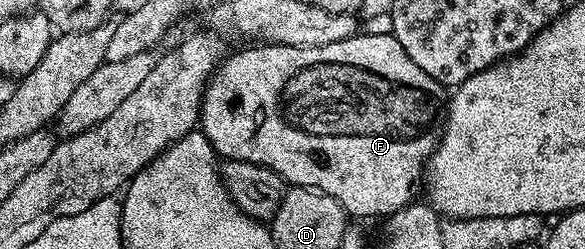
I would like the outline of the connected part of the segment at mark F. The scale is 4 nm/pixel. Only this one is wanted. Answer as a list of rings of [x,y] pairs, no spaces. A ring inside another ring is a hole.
[[[358,32],[352,38],[339,40],[335,44],[323,44],[322,46],[283,46],[280,44],[253,44],[250,50],[241,50],[224,59],[216,67],[215,73],[208,79],[205,87],[205,95],[201,98],[201,117],[199,119],[200,133],[210,142],[214,150],[222,159],[235,162],[250,162],[256,166],[262,166],[268,170],[274,170],[281,177],[282,183],[289,186],[308,186],[310,190],[321,190],[327,196],[331,196],[343,207],[346,215],[357,218],[377,218],[393,214],[396,210],[414,201],[413,181],[418,181],[419,174],[412,168],[416,162],[424,163],[430,157],[434,149],[434,139],[424,138],[429,125],[437,118],[437,105],[442,105],[443,87],[407,52],[403,52],[403,44],[392,34],[387,36],[371,36],[364,32]]]

